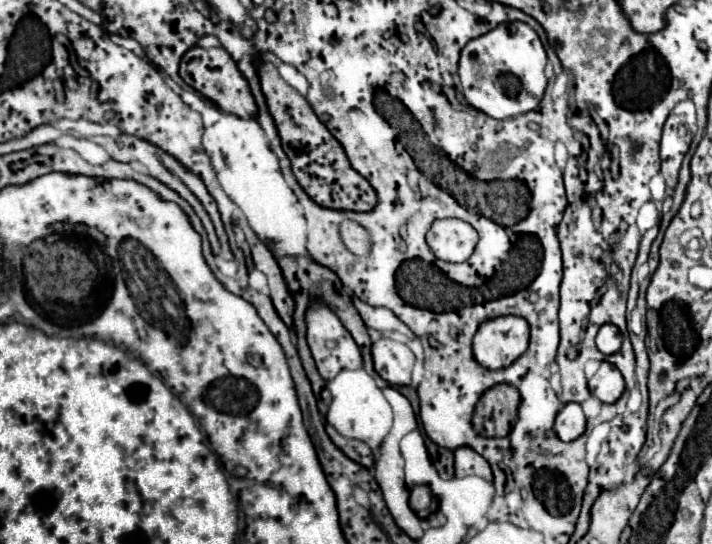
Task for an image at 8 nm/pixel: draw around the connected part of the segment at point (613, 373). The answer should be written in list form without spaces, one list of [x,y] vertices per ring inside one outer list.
[[[602,362],[598,372],[588,380],[588,388],[590,388],[592,396],[596,396],[600,402],[612,404],[624,392],[624,378],[614,364]]]

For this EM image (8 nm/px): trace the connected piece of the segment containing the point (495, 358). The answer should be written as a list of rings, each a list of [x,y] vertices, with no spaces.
[[[500,316],[478,328],[472,342],[474,358],[490,370],[506,368],[526,352],[528,340],[530,328],[524,318]]]

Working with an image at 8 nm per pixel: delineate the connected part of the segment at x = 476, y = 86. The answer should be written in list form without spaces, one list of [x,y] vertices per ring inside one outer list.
[[[504,22],[500,26],[496,26],[494,30],[490,30],[488,34],[482,34],[474,40],[470,40],[462,54],[460,54],[460,68],[458,68],[458,76],[462,82],[462,92],[466,102],[488,114],[490,118],[508,118],[520,112],[530,112],[534,110],[546,90],[546,76],[544,76],[544,66],[546,66],[546,50],[538,38],[538,34],[528,28],[528,24],[524,22]]]

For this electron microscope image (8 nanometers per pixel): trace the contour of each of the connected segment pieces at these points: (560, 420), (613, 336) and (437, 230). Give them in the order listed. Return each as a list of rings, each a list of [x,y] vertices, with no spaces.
[[[568,402],[556,416],[554,430],[562,442],[572,442],[586,430],[586,416],[582,406],[576,402]]]
[[[604,324],[600,330],[598,330],[598,336],[596,336],[596,346],[602,354],[616,354],[620,350],[620,344],[622,344],[622,338],[620,338],[620,332],[614,324]]]
[[[436,220],[426,234],[432,252],[446,262],[464,262],[474,252],[478,232],[464,220]]]

